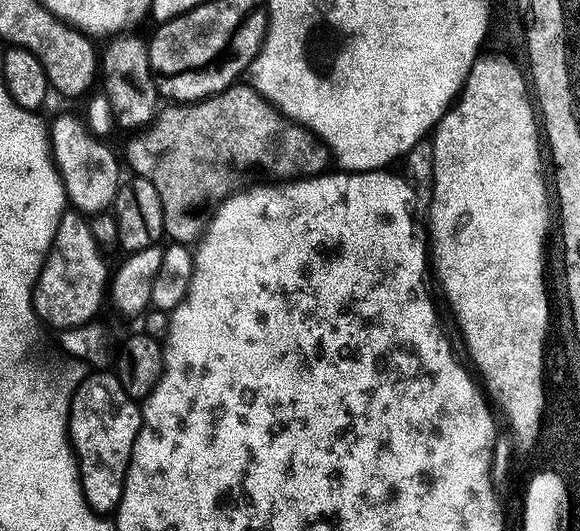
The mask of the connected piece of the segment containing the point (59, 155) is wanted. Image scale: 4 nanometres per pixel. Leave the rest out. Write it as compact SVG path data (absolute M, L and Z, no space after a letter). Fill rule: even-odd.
M78 115L60 116L50 124L50 139L52 142L52 159L56 162L56 168L60 171L60 177L64 183L64 194L67 203L75 211L81 214L95 214L109 211L116 203L116 192L121 186L120 164L116 156L107 148L105 141L89 131L87 123Z

